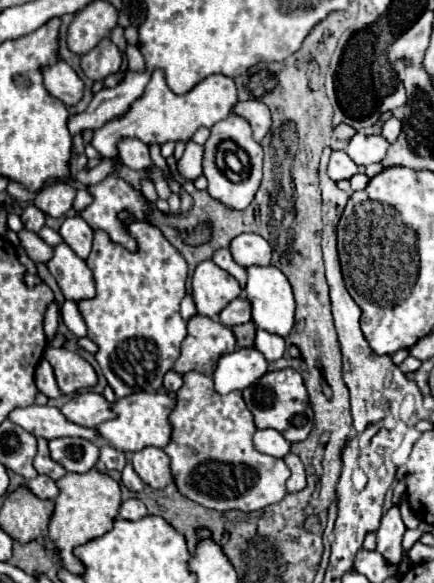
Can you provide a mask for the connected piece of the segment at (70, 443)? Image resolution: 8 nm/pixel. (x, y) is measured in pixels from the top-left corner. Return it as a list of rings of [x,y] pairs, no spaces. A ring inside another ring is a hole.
[[[53,438],[49,452],[67,472],[87,472],[99,460],[99,448],[85,438]]]

